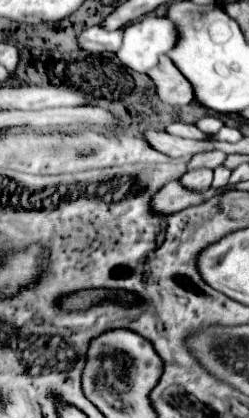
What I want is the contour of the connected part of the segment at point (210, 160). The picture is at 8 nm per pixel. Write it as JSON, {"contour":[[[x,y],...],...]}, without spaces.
{"contour":[[[206,151],[206,153],[198,153],[192,157],[192,161],[188,163],[188,171],[194,169],[194,167],[210,167],[210,169],[216,169],[218,165],[224,163],[228,155],[224,151]]]}

